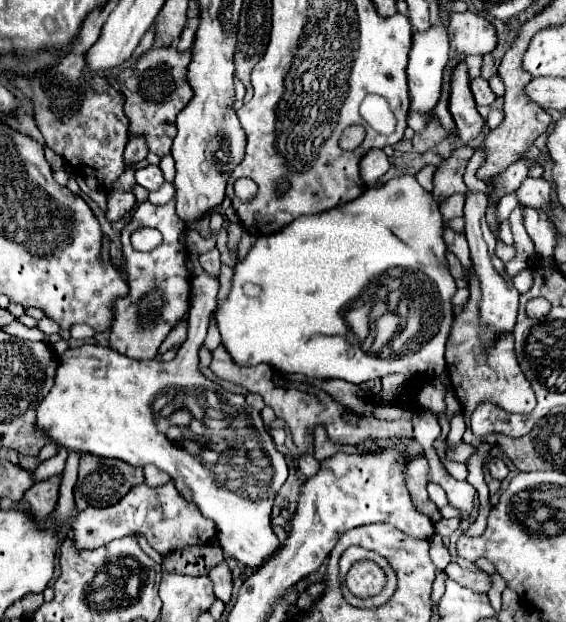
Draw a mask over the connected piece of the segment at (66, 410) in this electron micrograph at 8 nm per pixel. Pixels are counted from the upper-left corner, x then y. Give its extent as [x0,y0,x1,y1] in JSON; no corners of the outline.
[36,273,288,569]

